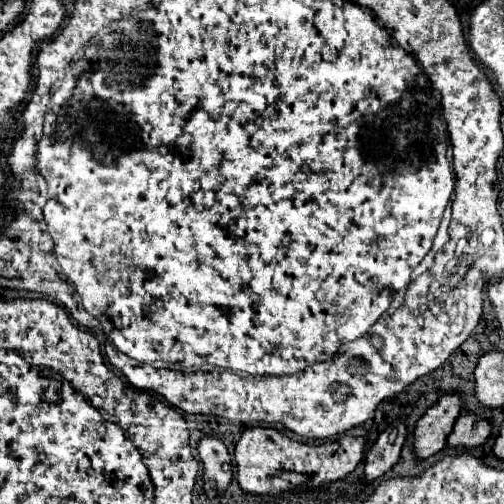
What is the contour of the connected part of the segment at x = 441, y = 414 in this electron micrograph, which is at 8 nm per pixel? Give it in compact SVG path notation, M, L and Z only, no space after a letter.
M447 394L417 420L413 430L413 454L417 460L427 460L445 448L445 440L451 434L459 412L461 398L457 394Z

